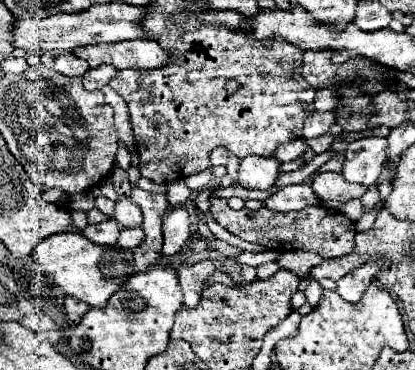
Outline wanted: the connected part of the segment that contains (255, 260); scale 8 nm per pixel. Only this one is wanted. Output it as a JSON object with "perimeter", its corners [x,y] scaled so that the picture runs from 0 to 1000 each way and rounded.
{"perimeter":[[[583,678],[571,697],[571,705],[581,714],[595,714],[607,722],[619,722],[634,711],[648,705],[667,705],[672,697],[675,681],[672,678],[639,678],[627,684],[607,684],[600,678]]]}

